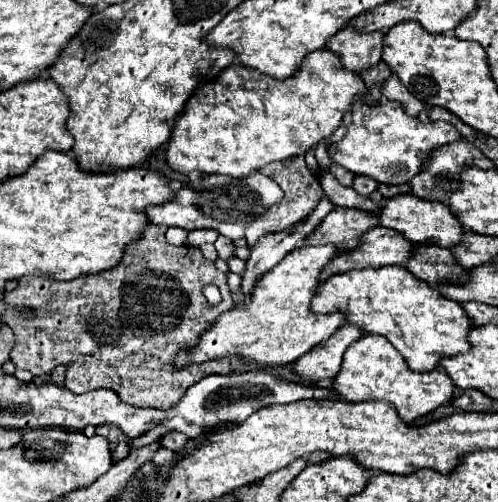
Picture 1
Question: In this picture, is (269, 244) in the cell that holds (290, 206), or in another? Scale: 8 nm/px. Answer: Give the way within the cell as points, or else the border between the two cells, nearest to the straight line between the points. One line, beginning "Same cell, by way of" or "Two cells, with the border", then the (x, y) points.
Two cells, with the border (249, 246), (255, 245), (256, 241), (260, 239), (260, 237), (263, 237), (264, 235), (284, 231)

